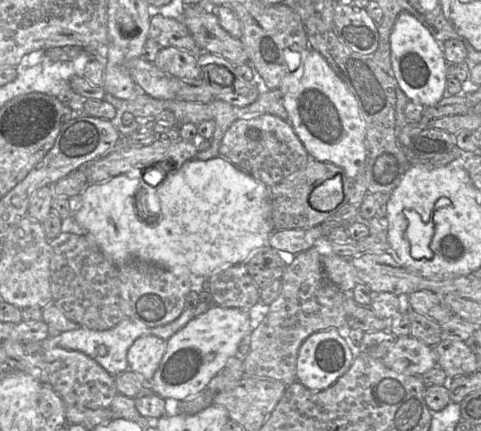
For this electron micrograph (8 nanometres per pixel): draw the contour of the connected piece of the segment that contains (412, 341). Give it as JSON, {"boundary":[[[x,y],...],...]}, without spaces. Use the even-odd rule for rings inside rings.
{"boundary":[[[409,335],[398,337],[381,361],[396,372],[421,375],[437,366],[437,354],[434,347]]]}

